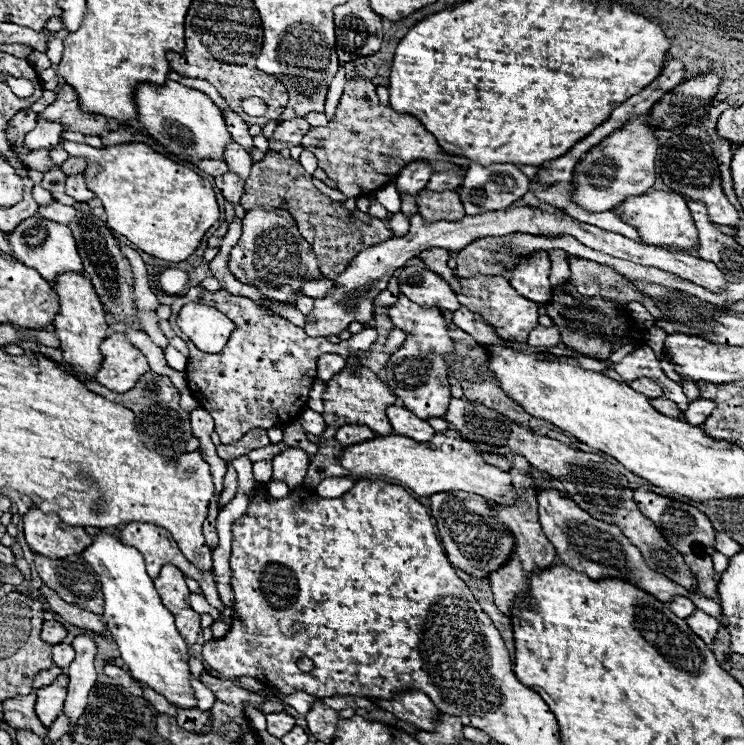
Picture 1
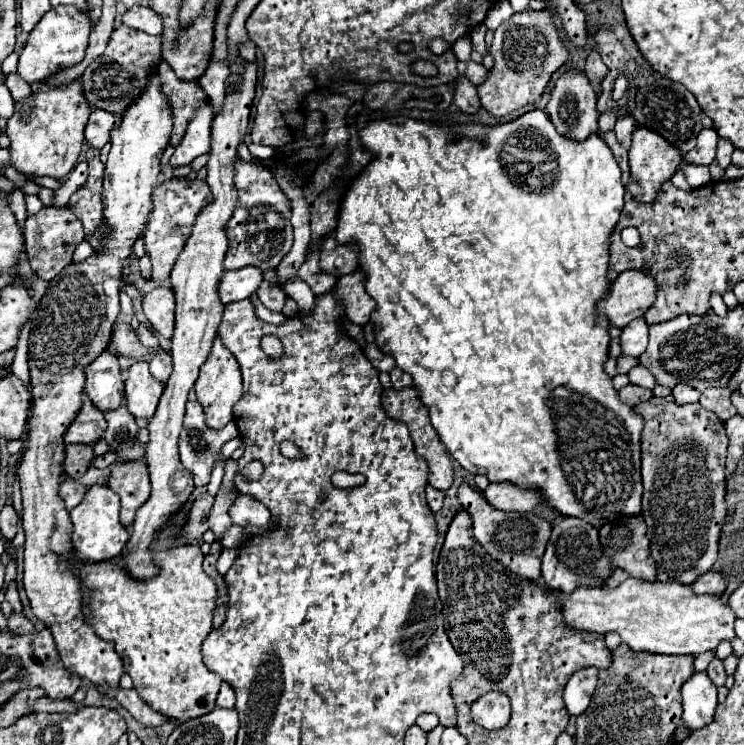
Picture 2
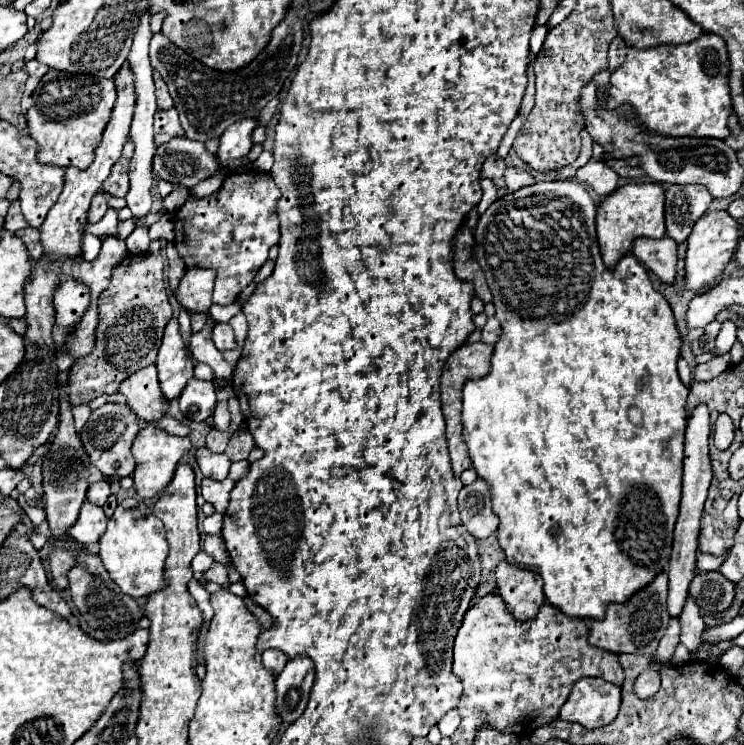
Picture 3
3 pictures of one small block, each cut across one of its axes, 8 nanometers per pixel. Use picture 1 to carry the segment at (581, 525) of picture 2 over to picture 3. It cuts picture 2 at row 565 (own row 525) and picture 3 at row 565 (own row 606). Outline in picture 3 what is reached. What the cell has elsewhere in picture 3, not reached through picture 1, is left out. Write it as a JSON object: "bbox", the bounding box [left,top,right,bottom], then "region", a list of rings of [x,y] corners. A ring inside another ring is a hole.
{"bbox":[696,552,724,572],"region":[[[698,552],[696,557],[696,571],[697,572],[710,572],[710,570],[718,570],[724,562],[724,556],[710,556],[710,554]]]}

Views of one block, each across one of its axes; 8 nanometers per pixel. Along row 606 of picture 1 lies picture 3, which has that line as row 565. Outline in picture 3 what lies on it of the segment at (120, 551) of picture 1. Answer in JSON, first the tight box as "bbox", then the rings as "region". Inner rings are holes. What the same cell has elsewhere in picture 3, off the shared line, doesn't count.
{"bbox":[98,498,168,598],"region":[[[126,498],[118,504],[114,516],[108,520],[108,528],[102,534],[98,556],[102,558],[110,578],[118,584],[118,588],[132,598],[150,596],[162,588],[166,588],[166,558],[168,558],[168,542],[164,524],[152,514],[140,498]]]}

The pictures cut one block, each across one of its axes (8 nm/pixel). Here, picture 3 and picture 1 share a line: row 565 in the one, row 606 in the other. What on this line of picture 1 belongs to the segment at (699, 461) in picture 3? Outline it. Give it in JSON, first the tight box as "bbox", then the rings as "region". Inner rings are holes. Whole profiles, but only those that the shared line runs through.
{"bbox":[670,596,696,618],"region":[[[674,596],[674,598],[670,600],[670,610],[672,610],[678,618],[688,618],[688,616],[696,610],[696,606],[694,606],[692,600],[688,600],[686,596]]]}

